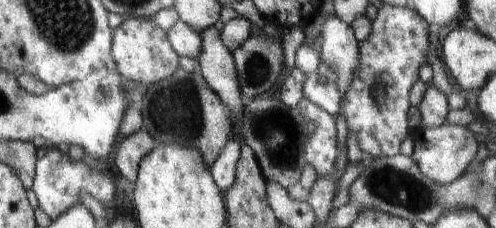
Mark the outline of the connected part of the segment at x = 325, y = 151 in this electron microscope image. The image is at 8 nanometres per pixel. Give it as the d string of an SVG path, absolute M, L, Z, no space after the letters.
M305 97L300 100L297 108L305 118L313 120L317 124L314 133L306 139L303 145L305 161L314 167L317 179L322 177L334 179L336 187L334 187L333 195L335 197L340 191L340 179L344 172L336 166L340 159L340 152L338 152L338 142L336 141L334 117Z

